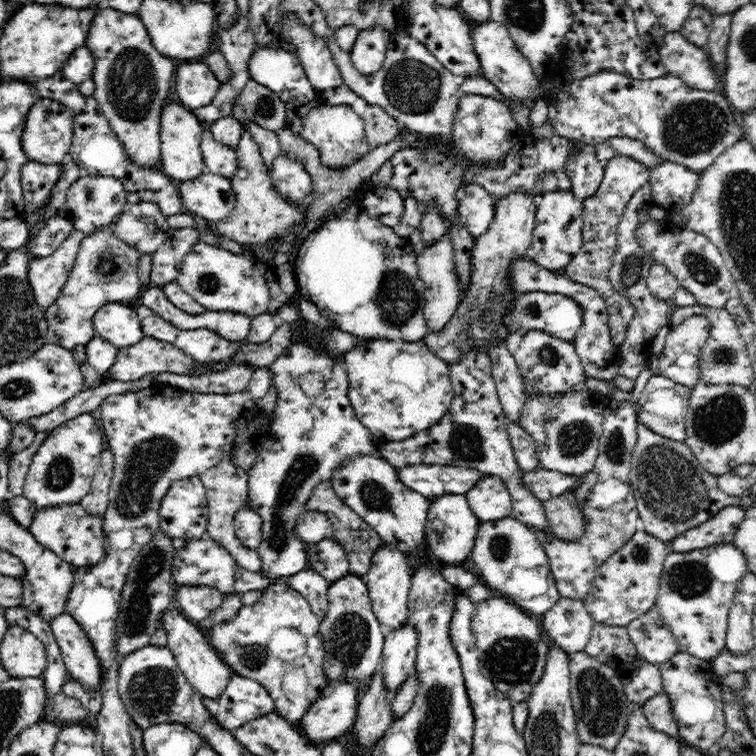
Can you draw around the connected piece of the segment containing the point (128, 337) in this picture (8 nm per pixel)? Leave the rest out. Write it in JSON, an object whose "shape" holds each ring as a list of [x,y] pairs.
{"shape":[[[112,302],[102,306],[93,318],[98,337],[116,348],[132,346],[144,338],[142,325],[130,303]]]}

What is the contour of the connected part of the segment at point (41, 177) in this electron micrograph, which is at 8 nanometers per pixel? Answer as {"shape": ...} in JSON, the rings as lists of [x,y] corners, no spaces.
{"shape":[[[29,160],[22,168],[22,190],[25,213],[39,209],[47,203],[53,186],[62,174],[63,164],[41,164]]]}

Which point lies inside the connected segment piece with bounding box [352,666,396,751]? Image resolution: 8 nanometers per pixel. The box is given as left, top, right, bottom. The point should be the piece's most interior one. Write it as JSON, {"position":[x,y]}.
{"position":[375,715]}

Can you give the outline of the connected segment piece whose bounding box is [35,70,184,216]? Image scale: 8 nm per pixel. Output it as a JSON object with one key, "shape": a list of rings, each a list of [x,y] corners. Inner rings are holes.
{"shape":[[[62,70],[55,72],[52,76],[35,82],[36,95],[40,98],[51,99],[64,104],[70,110],[73,117],[73,140],[68,158],[71,158],[87,175],[110,176],[122,181],[126,194],[136,194],[136,200],[154,200],[160,207],[160,211],[166,216],[184,212],[182,197],[173,182],[162,169],[152,168],[145,170],[137,166],[126,153],[125,147],[112,131],[109,120],[103,114],[98,101],[93,96],[83,96],[79,91],[79,85],[70,82]],[[144,190],[144,192],[142,192]]]}

